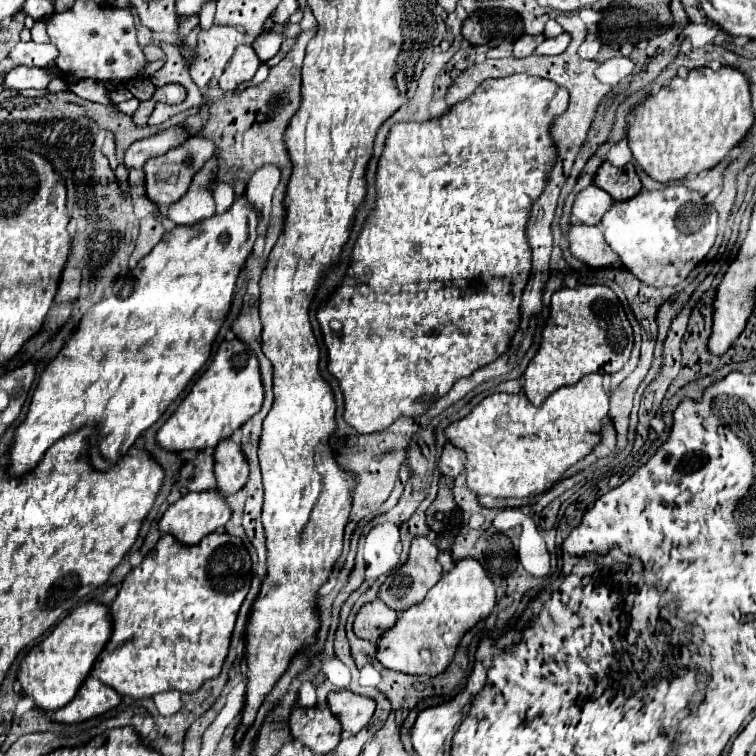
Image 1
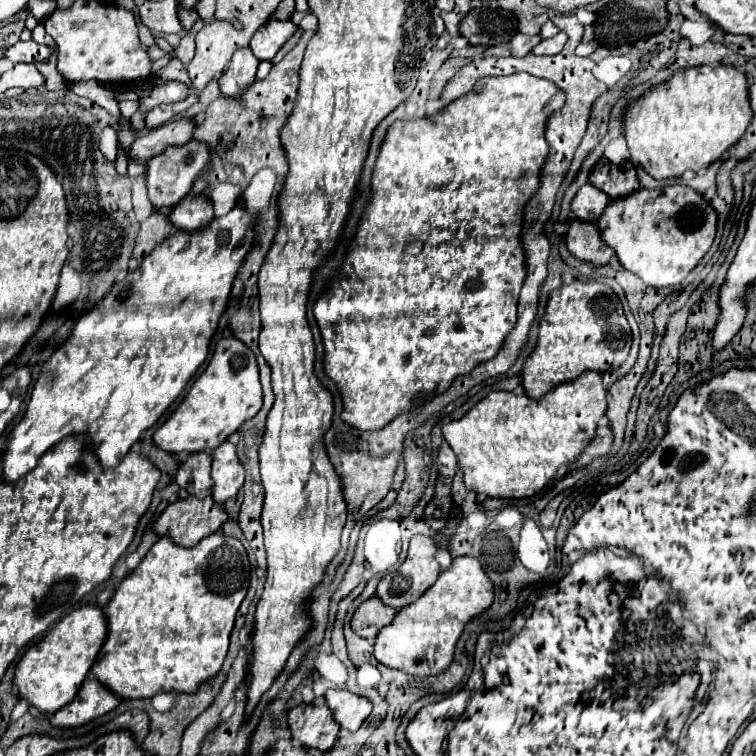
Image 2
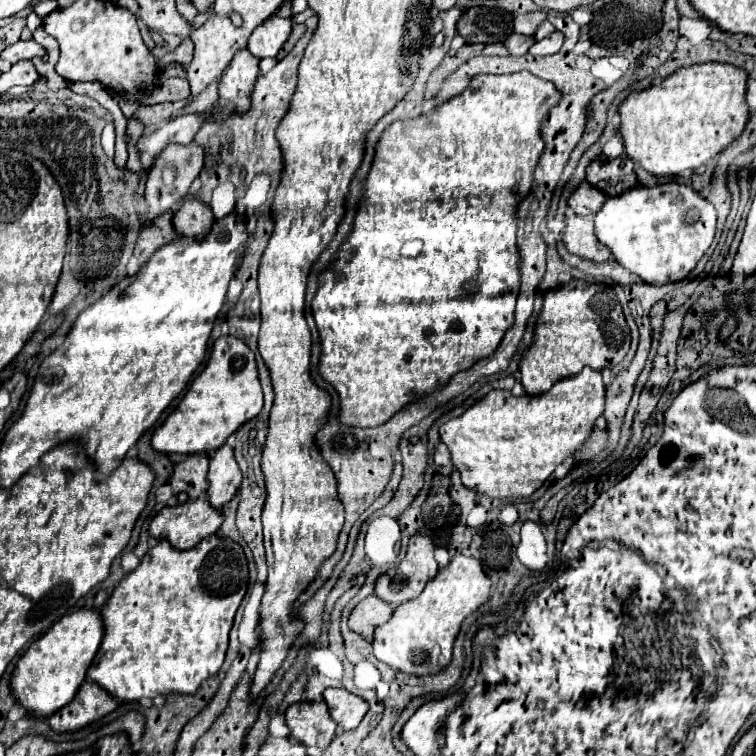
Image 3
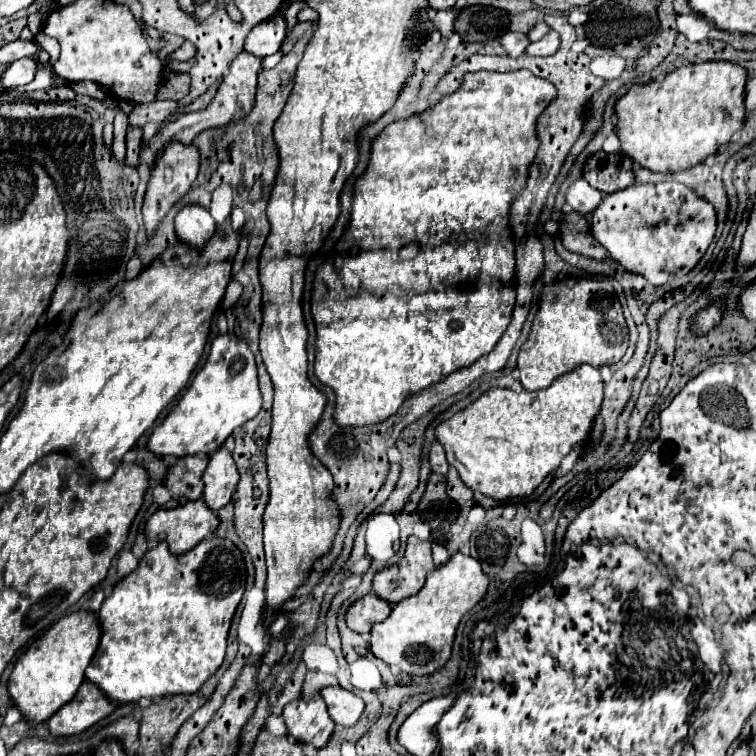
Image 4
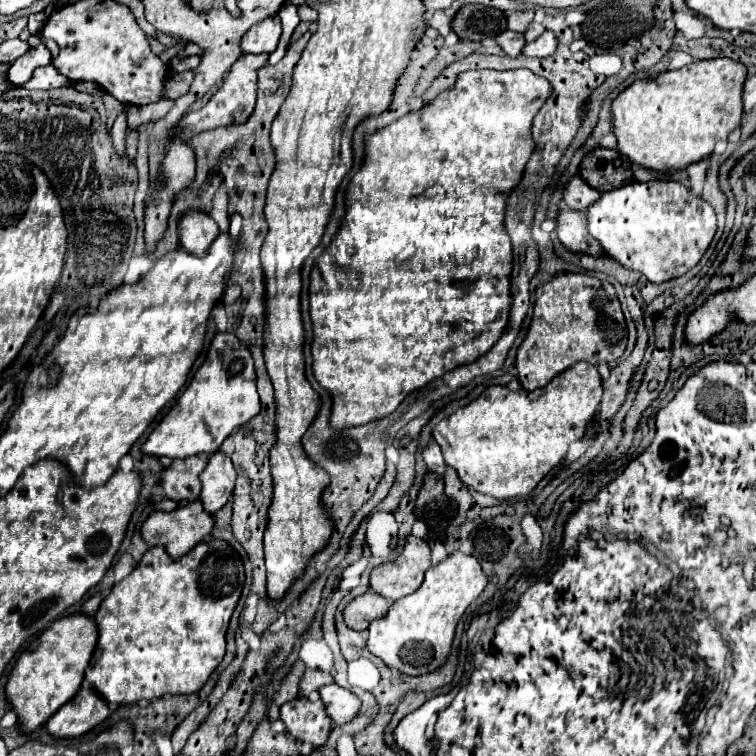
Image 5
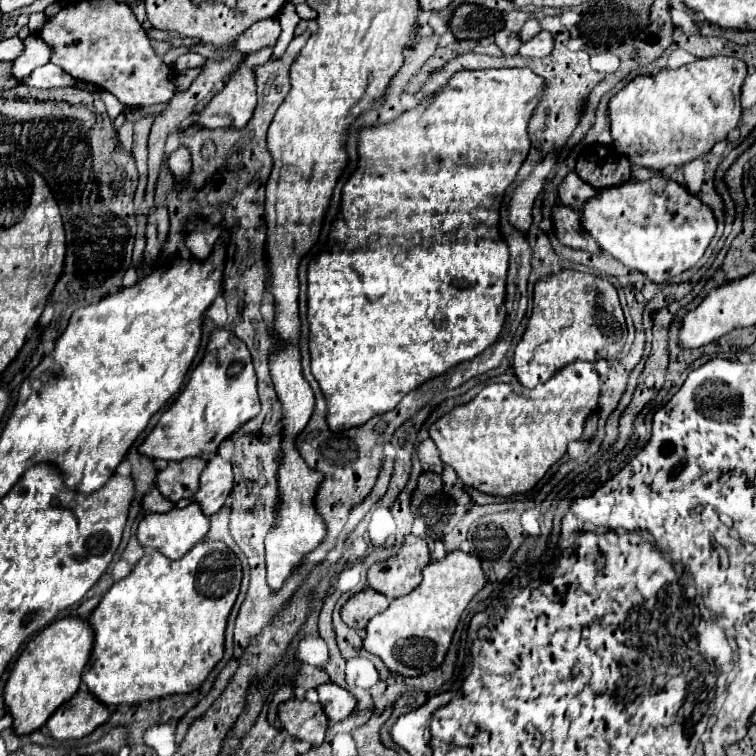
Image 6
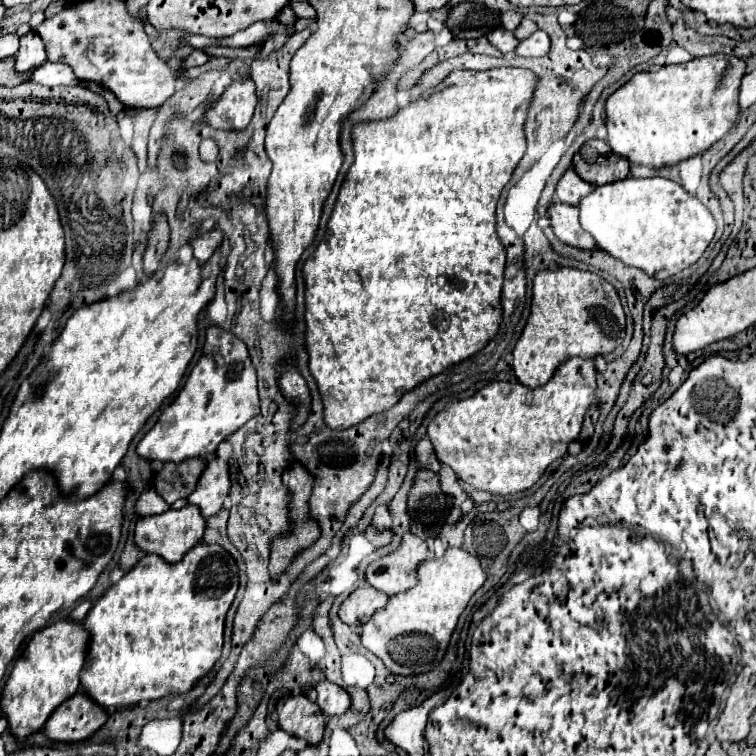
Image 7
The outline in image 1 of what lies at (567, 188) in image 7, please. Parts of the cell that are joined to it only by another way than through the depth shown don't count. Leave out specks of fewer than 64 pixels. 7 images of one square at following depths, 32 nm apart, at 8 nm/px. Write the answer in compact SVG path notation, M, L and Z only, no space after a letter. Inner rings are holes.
M588 186L584 188L572 206L572 218L574 222L580 224L598 224L600 216L604 216L604 212L608 210L608 204L612 204L614 200L600 188L596 186Z

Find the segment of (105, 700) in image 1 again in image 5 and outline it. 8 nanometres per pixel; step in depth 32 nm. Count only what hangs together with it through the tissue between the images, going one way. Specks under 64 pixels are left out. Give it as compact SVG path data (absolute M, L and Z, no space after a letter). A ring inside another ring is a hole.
M84 684L70 702L58 708L58 712L46 722L46 728L54 738L80 738L108 716L108 704Z

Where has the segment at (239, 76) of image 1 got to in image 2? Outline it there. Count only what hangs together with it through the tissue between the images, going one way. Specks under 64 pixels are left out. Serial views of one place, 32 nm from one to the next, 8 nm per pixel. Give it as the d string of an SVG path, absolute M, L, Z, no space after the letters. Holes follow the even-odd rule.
M240 48L238 52L234 52L226 72L218 80L222 96L230 98L230 100L240 100L240 96L256 80L258 64L260 64L260 60L252 54L250 48Z

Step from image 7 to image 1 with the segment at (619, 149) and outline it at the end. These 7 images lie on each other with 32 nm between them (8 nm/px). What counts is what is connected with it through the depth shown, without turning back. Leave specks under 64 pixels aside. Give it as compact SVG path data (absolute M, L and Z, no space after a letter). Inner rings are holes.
M704 66L704 68L690 70L686 78L674 76L668 86L650 94L632 112L634 112L634 120L628 122L628 128L626 128L628 146L632 150L634 162L638 162L644 168L644 172L656 182L682 180L688 174L700 174L704 170L710 170L734 146L742 142L742 138L746 136L746 132L754 122L750 82L740 70L732 66L722 66L718 70Z

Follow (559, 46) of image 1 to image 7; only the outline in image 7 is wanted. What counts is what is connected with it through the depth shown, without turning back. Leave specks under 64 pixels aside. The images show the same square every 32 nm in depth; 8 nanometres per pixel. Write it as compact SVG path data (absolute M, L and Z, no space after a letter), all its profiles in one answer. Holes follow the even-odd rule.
M536 30L532 36L518 42L514 48L516 56L544 56L548 52L548 34L542 30Z

